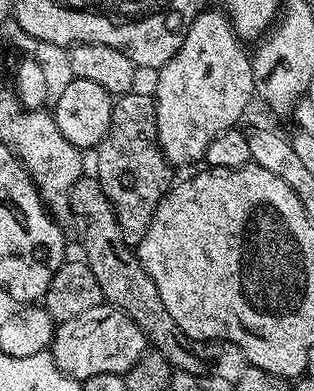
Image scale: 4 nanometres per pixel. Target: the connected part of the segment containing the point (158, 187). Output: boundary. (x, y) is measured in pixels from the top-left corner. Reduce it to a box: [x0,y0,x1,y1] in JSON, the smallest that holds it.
[95,90,171,246]

